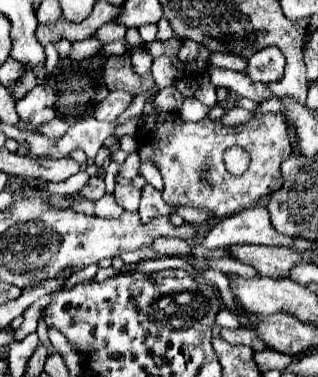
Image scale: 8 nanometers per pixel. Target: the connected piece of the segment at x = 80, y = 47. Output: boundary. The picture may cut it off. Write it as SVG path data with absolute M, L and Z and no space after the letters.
M84 39L72 45L70 51L70 59L86 59L86 57L94 57L98 51L102 49L102 43L96 39Z

